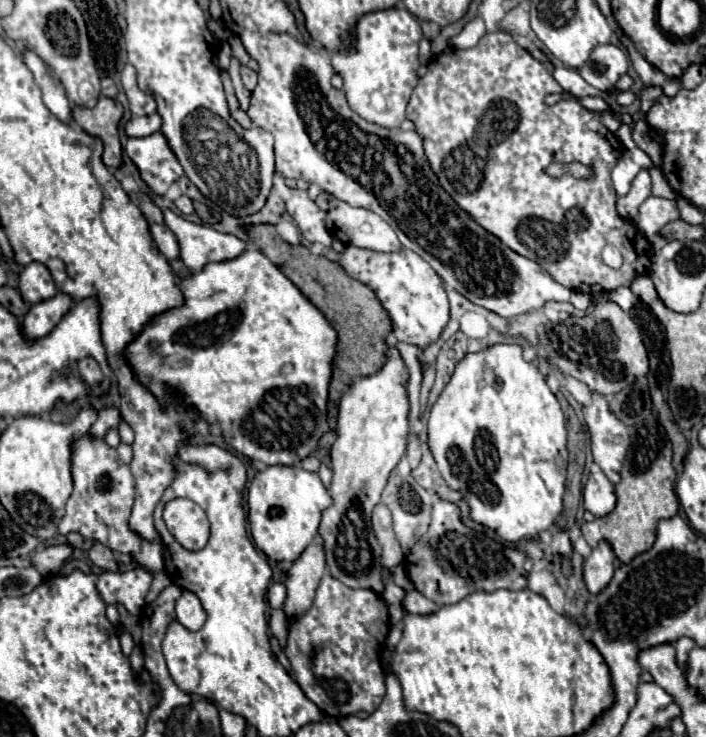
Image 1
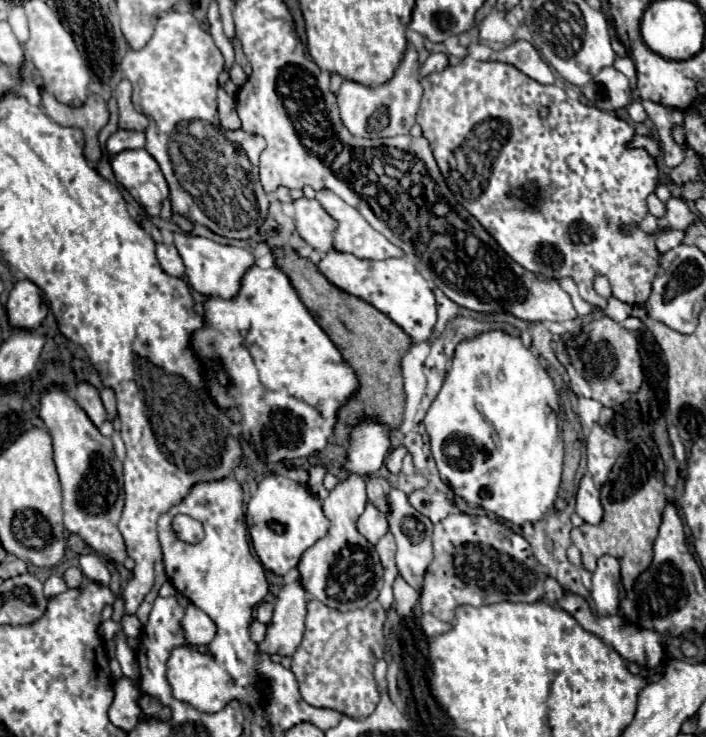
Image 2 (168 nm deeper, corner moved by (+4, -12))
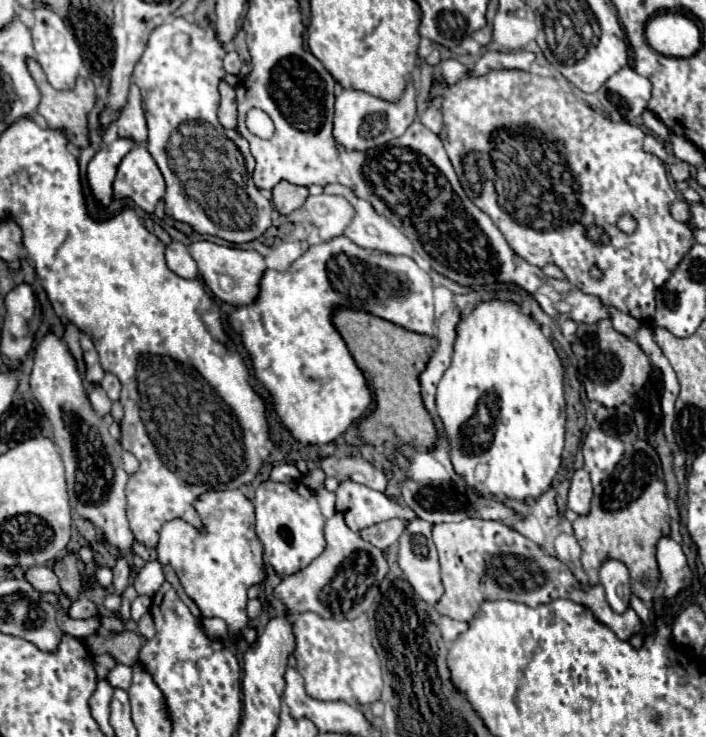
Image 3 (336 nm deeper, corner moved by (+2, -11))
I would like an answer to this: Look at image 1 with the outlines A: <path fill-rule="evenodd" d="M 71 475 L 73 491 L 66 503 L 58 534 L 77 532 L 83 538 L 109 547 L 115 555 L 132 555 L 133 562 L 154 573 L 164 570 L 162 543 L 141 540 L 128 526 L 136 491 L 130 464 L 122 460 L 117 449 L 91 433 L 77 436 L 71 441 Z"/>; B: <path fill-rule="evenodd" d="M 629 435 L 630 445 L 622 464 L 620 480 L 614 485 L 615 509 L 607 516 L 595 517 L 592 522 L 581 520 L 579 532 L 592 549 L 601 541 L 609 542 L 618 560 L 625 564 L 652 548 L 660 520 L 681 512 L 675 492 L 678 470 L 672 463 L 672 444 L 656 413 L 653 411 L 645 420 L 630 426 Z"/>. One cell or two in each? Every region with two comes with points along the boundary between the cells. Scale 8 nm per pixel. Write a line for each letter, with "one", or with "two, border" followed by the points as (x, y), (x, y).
A: one
B: one

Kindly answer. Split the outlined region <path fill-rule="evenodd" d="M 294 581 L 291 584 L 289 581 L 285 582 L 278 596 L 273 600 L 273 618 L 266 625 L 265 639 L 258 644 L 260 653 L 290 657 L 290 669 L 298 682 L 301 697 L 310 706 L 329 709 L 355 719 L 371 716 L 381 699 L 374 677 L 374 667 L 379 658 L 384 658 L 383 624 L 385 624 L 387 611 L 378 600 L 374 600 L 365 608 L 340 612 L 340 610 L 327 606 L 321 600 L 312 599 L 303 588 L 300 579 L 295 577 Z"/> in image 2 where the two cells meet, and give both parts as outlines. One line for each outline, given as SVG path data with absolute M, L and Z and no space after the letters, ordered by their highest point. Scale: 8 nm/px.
M301 580L285 582L278 596L273 600L274 611L263 642L258 644L262 655L279 654L280 657L293 656L305 633L307 604L311 599Z
M309 599L305 633L301 644L291 659L291 672L298 682L298 689L303 700L314 708L325 708L339 712L349 718L363 719L371 716L379 704L381 696L374 677L375 663L383 657L383 627L387 611L378 600L374 600L357 610L340 612L324 604L321 600Z

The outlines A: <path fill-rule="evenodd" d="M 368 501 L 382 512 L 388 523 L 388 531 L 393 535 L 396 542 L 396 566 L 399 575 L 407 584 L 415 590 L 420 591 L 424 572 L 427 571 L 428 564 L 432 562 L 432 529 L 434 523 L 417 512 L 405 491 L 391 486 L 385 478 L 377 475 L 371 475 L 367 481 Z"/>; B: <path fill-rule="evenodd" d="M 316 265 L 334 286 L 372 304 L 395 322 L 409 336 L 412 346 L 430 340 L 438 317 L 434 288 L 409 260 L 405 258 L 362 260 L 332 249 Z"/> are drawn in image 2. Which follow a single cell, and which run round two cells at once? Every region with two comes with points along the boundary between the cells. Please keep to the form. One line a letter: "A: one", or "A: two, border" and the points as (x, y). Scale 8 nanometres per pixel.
A: one
B: one

